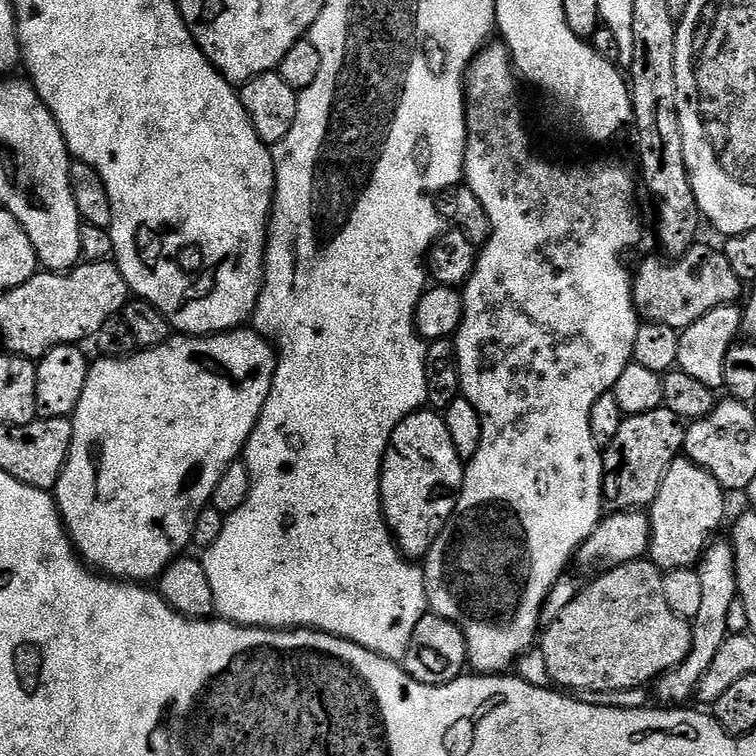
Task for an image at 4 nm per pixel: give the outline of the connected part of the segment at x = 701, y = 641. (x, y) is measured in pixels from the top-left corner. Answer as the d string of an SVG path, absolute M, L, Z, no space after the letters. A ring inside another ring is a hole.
M717 539L710 544L700 558L698 571L702 578L702 610L698 610L692 634L692 650L688 657L669 672L665 672L654 684L654 696L664 706L684 706L695 697L696 688L702 682L703 675L710 670L710 664L722 650L722 642L730 634L726 617L730 615L730 606L738 598L736 581L736 562L734 550L727 539Z

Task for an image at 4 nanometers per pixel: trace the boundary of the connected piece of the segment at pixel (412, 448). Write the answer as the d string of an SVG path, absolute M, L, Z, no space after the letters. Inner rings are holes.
M439 411L411 412L396 427L380 471L380 505L384 508L384 520L392 531L392 539L405 557L423 558L428 555L432 544L456 513L456 503L464 485L465 467L465 461L461 460L458 450L454 450L450 430L446 430L446 422Z

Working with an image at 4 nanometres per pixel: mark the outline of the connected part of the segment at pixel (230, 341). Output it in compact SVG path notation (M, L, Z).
M248 326L233 328L231 332L219 332L213 336L173 335L171 340L153 348L137 350L130 356L96 358L91 361L86 390L82 390L82 398L78 398L78 406L72 413L72 445L66 466L62 470L62 478L58 478L54 489L56 507L60 509L60 519L64 521L64 529L80 557L89 568L109 577L129 582L156 582L160 575L172 563L185 555L192 544L194 522L204 508L209 507L214 486L218 486L218 478L230 465L241 459L244 447L248 445L250 434L266 406L266 398L270 398L270 390L276 373L276 349L271 340Z

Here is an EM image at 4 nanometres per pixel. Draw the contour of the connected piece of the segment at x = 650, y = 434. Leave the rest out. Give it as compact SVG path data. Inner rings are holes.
M666 407L650 410L646 414L625 416L614 442L603 449L604 458L604 499L612 512L630 512L647 509L658 498L658 490L662 486L662 478L666 478L666 470L681 455L684 447L684 430L686 424Z

